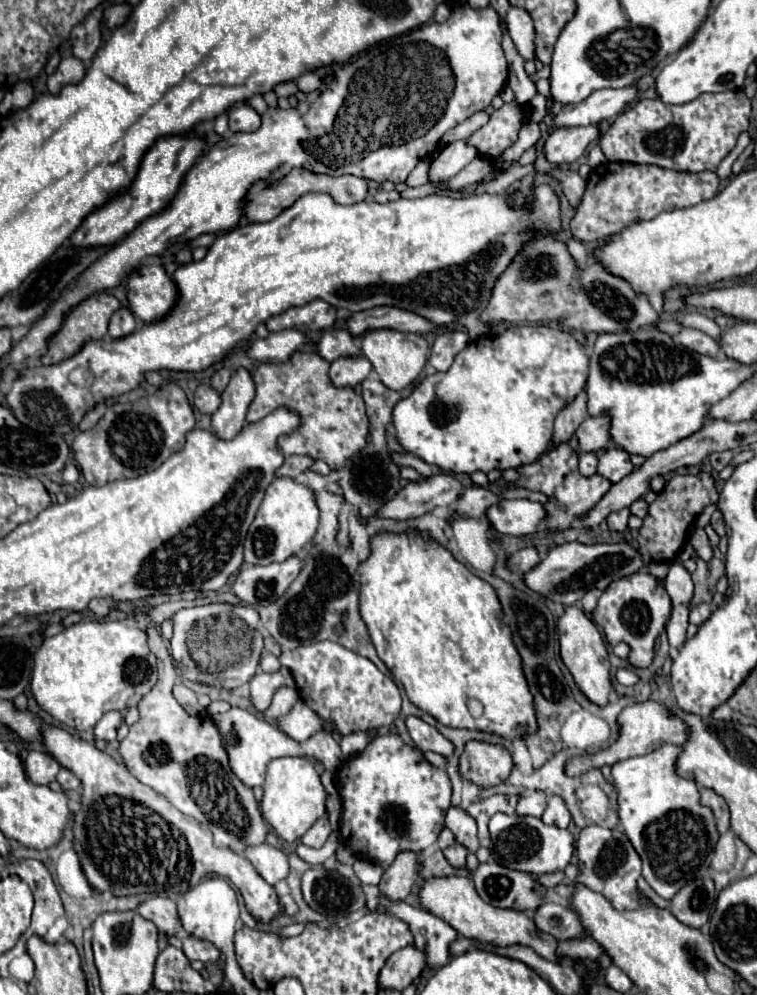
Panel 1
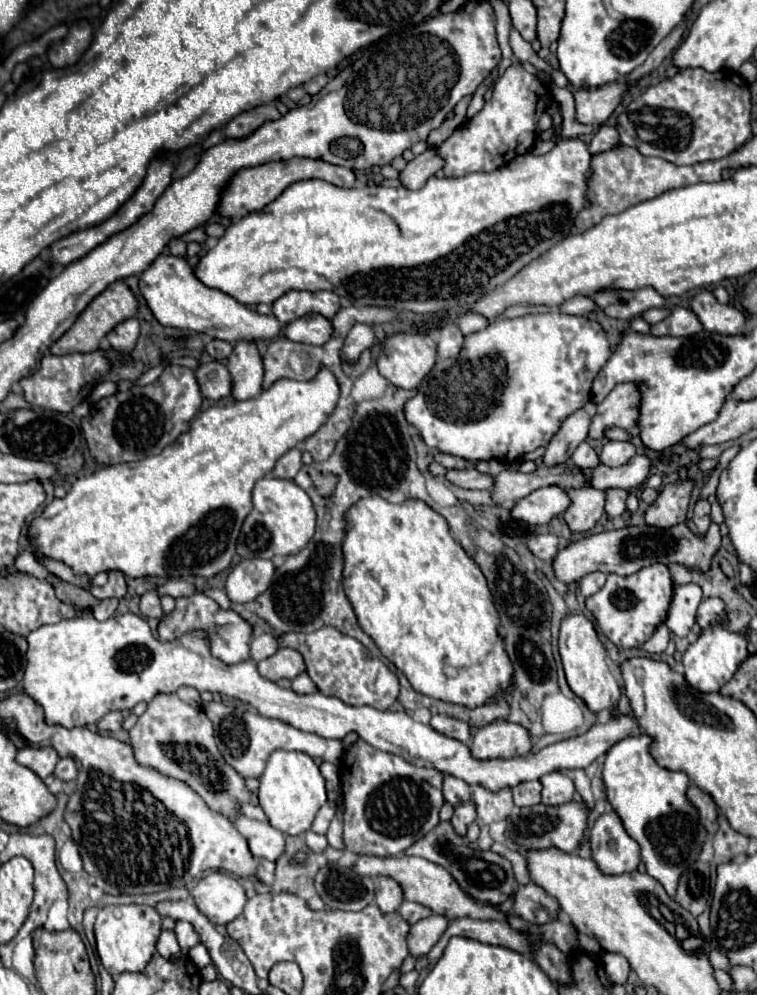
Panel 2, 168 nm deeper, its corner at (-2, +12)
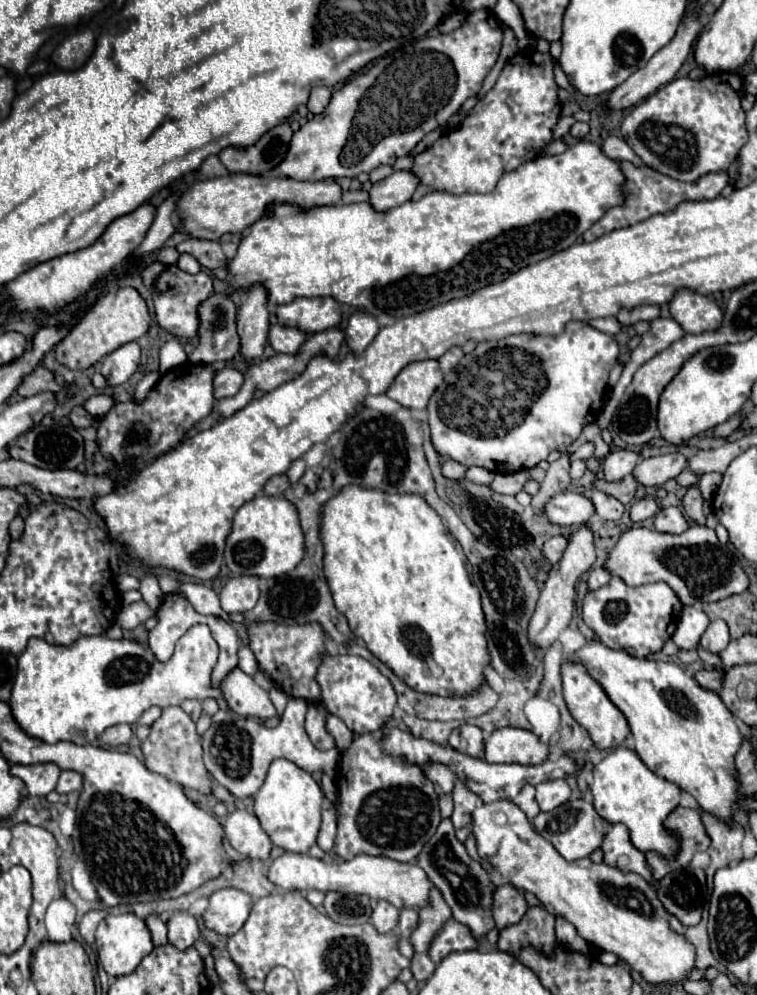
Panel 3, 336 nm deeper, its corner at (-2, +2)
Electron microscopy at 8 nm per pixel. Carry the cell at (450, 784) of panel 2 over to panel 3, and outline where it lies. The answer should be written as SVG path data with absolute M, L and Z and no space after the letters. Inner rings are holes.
M431 763L423 771L435 783L435 793L437 795L451 795L453 787L455 787L455 775L445 765Z

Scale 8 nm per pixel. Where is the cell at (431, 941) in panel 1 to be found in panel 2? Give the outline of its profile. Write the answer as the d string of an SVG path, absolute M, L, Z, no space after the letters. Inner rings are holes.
M403 901L401 907L399 907L399 915L401 915L409 925L413 925L415 921L419 921L419 919L423 919L423 917L429 917L429 915L431 915L431 909L427 909L425 905L419 905L419 903Z

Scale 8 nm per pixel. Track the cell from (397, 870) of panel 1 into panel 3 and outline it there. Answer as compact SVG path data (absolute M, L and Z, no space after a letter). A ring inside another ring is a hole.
M379 901L373 909L373 915L371 915L371 923L375 925L375 929L379 933L387 933L387 931L393 931L399 923L399 909L393 907L391 903L387 901Z

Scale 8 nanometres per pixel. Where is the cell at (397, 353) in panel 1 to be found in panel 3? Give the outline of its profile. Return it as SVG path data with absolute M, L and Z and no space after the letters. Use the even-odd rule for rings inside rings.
M435 359L413 361L393 379L387 395L409 409L425 409L433 391L443 383L443 373Z

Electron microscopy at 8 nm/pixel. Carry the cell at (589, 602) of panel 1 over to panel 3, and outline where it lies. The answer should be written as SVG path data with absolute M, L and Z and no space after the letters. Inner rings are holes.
M603 567L589 569L589 573L587 573L587 591L597 591L599 587L607 585L609 579L611 579L611 575Z

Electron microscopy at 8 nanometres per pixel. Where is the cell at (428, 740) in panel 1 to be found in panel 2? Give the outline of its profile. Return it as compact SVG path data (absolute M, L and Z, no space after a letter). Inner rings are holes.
M433 715L431 717L431 727L439 729L439 733L447 733L447 737L455 737L457 741L471 741L471 727L465 721L447 717L447 715Z

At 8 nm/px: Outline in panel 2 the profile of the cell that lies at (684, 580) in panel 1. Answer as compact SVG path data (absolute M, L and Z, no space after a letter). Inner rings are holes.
M697 583L675 585L671 609L669 609L669 615L665 621L665 625L671 629L673 635L685 637L691 631L701 599L703 599L703 593Z

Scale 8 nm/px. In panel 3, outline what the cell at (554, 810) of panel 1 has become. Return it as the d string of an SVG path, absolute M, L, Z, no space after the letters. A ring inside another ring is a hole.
M555 779L537 785L537 803L541 811L553 811L555 807L567 803L571 797L571 789L565 779Z

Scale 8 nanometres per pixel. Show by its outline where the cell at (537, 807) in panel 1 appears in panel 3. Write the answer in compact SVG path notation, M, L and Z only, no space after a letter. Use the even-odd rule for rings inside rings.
M527 785L527 787L523 787L523 791L513 799L513 803L527 815L527 819L535 819L537 815L539 815L539 805L537 805L537 801L535 801L535 787L531 787L531 785Z

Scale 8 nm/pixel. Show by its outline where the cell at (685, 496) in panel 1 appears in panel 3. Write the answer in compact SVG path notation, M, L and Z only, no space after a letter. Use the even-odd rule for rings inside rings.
M663 507L663 509L659 509L659 513L655 515L653 527L655 527L657 531L675 533L675 535L677 535L677 533L683 533L683 531L689 527L689 523L685 521L683 513L681 513L677 507Z

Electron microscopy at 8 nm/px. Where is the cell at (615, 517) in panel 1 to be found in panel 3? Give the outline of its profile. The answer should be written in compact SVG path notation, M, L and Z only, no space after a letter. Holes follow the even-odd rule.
M587 487L585 493L587 493L585 497L591 499L591 503L595 505L595 511L597 511L597 515L601 519L605 519L605 521L617 521L617 519L621 519L625 507L615 497L605 495L601 491L595 491L593 487Z

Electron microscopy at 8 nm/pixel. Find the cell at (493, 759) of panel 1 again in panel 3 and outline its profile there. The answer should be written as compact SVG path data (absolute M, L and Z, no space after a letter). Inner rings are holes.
M503 727L493 731L485 739L483 759L487 763L521 763L537 765L543 763L549 755L549 747L539 743L539 739L525 729Z

